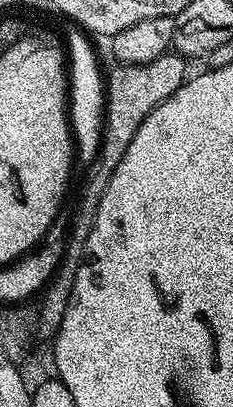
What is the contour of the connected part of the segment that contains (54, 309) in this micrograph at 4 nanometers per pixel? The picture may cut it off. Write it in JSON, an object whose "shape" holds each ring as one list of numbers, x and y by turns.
{"shape":[[168,50,157,58,153,58,153,62,116,63,115,69,111,73,109,71,106,73,106,107,103,110,102,140,99,153,95,162,90,165,91,173,87,176,87,185,84,186,83,197,79,200,79,213,73,216,73,227,69,232,70,243,66,245,66,259,59,265,57,275,45,288,47,297,43,300,43,316,41,312,42,331,43,328,48,334,59,331,61,318,67,309,67,299,71,296,75,275,85,255,87,235,91,233,97,206,105,194,109,178,113,174,117,162,121,162,121,158,125,158,125,150,129,150,129,142,133,142,133,134,137,134,141,122,145,122,145,118,149,118,151,111,157,106,161,106,161,102,165,102,165,98,173,95,183,85,183,81,188,79,187,64,188,61,178,52]]}

